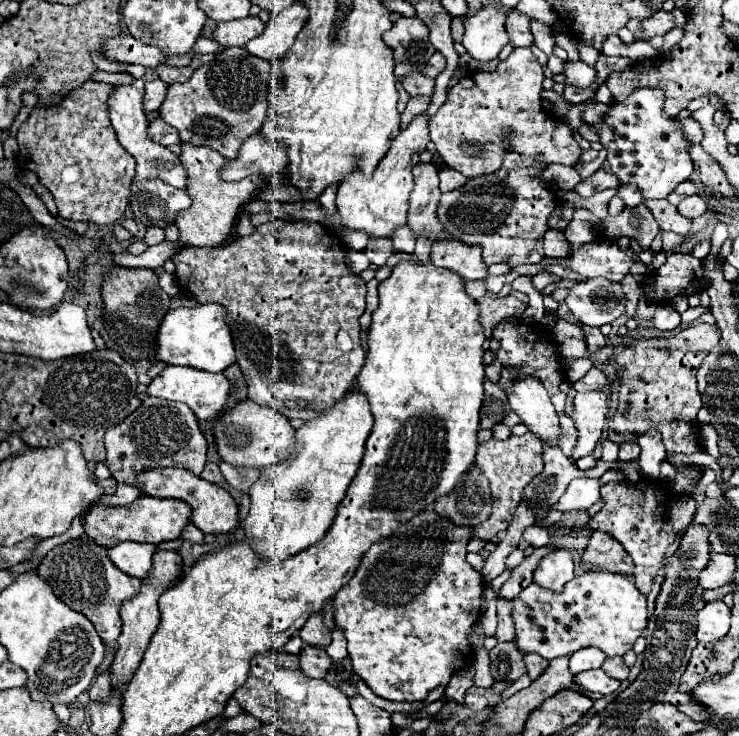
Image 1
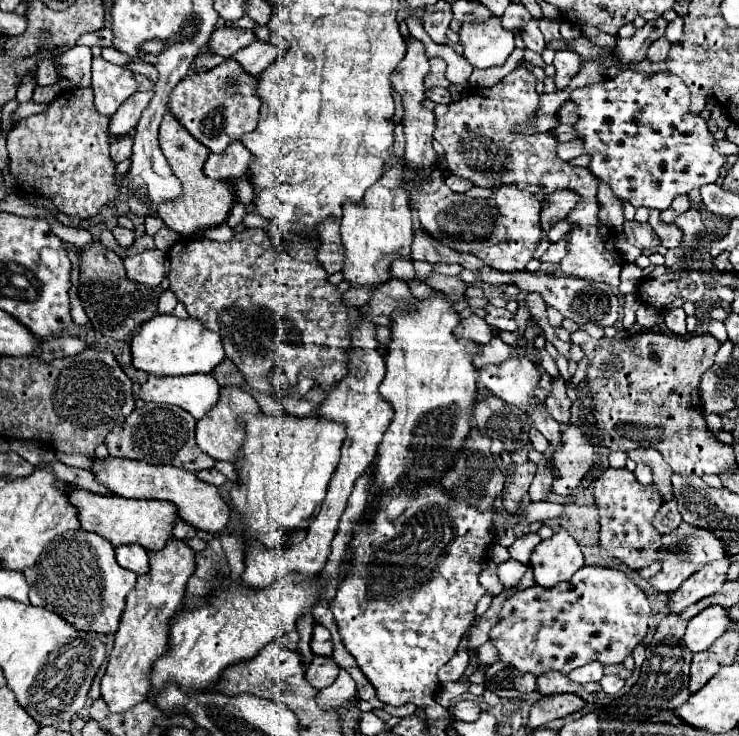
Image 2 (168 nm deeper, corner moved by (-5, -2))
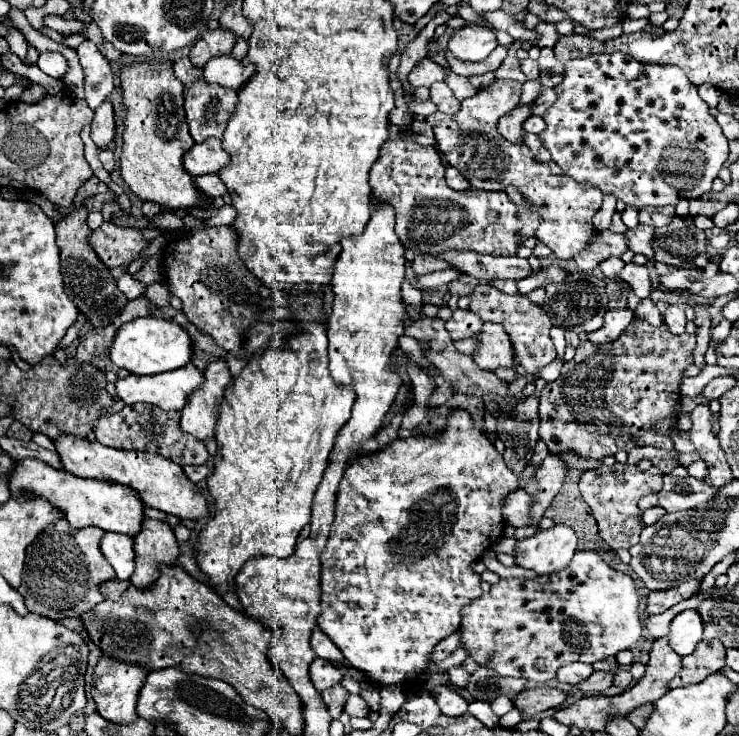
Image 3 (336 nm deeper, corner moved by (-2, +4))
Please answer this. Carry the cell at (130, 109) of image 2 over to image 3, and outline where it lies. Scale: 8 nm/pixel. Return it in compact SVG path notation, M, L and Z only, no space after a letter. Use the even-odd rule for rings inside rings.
M109 101L101 103L95 109L95 117L91 123L91 139L97 147L105 149L115 137L115 109Z

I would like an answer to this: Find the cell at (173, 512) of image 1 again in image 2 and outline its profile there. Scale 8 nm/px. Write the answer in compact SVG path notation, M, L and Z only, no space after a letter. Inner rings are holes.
M60 485L68 491L68 501L78 509L78 521L84 531L92 531L108 539L114 547L138 543L144 549L160 549L172 537L172 525L178 519L176 507L168 501L140 501L140 499L124 499L116 495L98 495L76 485Z

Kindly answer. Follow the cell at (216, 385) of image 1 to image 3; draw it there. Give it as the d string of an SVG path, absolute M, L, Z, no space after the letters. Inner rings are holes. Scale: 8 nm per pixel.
M191 363L185 369L175 369L161 375L129 375L119 379L115 385L117 397L121 397L127 405L141 401L161 409L181 411L189 403L189 395L203 383L203 371Z

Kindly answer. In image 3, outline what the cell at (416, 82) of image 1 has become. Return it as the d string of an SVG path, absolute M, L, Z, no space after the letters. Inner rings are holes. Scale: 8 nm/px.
M435 83L431 87L431 101L439 107L439 111L443 113L457 113L457 109L461 109L459 101L455 99L455 95L451 93L451 89L445 83Z

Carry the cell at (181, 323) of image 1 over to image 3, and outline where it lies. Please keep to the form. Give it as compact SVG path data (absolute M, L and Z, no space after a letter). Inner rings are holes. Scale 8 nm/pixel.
M141 317L131 323L125 323L111 345L111 361L127 369L129 373L135 375L155 375L155 373L165 373L173 369L181 369L191 363L193 355L193 345L189 333L177 325L171 319L159 319L159 317Z

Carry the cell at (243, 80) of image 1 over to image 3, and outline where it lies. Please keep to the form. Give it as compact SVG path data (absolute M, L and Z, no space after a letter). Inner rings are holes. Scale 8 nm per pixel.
M203 77L195 79L185 89L185 113L195 143L201 143L209 137L221 139L233 115L235 103L235 89L225 89L217 83L207 83Z

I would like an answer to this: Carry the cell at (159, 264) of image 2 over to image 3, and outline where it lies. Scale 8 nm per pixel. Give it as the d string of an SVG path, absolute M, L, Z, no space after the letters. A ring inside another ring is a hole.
M127 271L121 275L121 279L117 281L117 287L127 295L127 299L135 299L141 297L147 289L147 285L143 281L137 281L133 275L129 275Z

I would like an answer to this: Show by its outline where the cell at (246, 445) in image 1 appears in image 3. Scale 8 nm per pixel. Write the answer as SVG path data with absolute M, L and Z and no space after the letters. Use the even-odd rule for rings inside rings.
M211 361L207 371L205 371L205 385L201 389L197 389L197 393L193 393L193 397L189 399L191 405L187 405L181 411L181 429L193 437L197 437L197 441L207 443L209 439L215 437L215 425L217 425L217 411L219 405L225 397L225 389L233 383L233 375L229 373L229 367L225 361Z

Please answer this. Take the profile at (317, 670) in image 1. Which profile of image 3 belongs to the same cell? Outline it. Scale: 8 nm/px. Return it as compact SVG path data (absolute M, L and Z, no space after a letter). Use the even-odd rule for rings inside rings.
M319 657L313 659L313 663L309 667L309 675L311 675L311 681L313 681L317 691L329 689L331 685L335 685L335 683L339 683L343 679L341 671L333 663L329 663L325 659L319 659Z

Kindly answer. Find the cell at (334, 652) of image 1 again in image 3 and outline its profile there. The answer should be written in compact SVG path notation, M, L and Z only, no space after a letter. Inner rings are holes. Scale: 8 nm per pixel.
M337 683L337 685L333 685L333 687L325 689L325 691L321 691L321 699L327 705L327 711L329 711L329 715L333 719L339 719L341 717L343 705L345 705L347 697L349 697L349 691L341 683Z

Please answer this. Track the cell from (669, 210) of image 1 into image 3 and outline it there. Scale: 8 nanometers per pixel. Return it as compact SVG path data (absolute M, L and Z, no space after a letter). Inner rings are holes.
M637 225L635 229L629 229L627 233L629 239L629 249L635 253L647 255L647 259L653 259L653 239L655 239L655 229L647 225Z

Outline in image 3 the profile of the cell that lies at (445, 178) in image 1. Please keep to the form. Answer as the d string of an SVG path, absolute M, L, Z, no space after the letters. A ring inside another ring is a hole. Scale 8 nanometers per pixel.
M447 167L447 173L445 173L445 179L447 179L447 185L453 187L455 191L463 191L463 189L469 189L469 181L453 167Z

